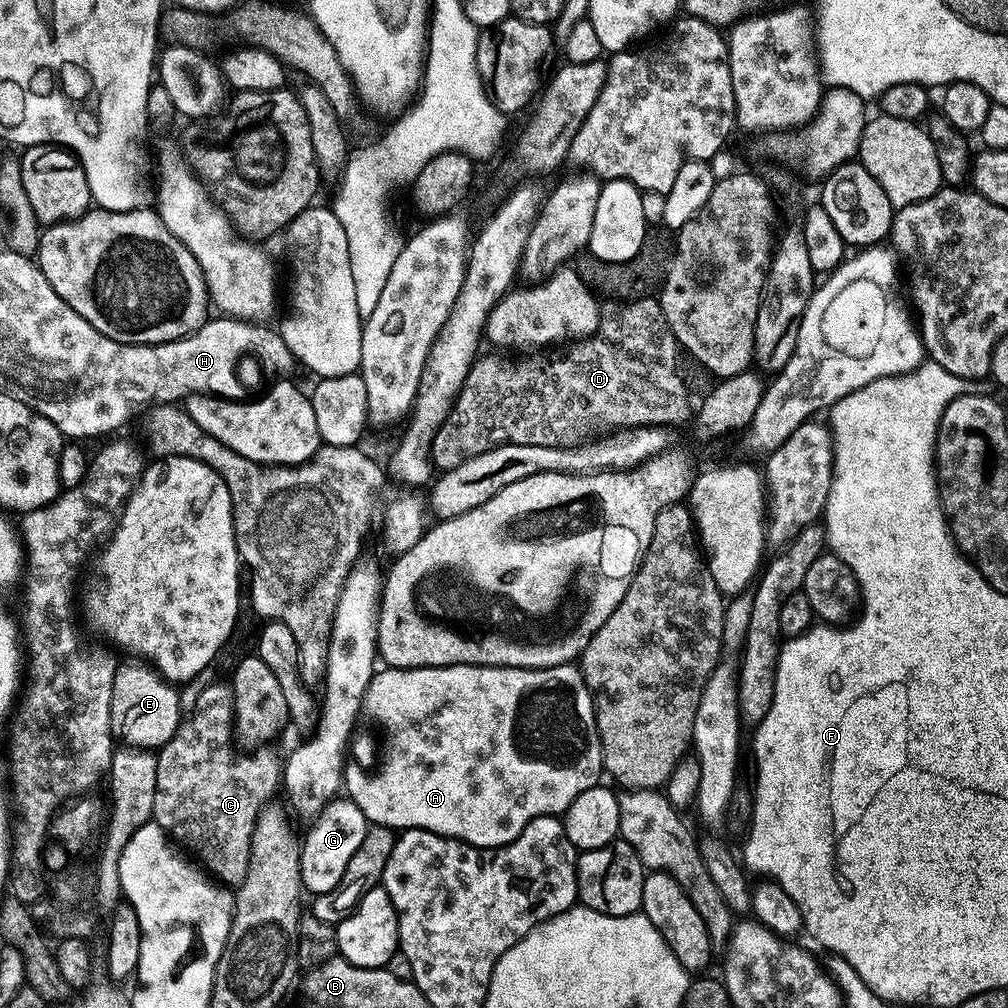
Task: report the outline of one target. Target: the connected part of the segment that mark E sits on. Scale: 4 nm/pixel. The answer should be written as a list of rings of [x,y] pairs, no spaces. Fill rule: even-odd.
[[[144,662],[117,663],[110,694],[110,726],[113,737],[130,748],[159,750],[182,723],[179,691],[155,668]]]

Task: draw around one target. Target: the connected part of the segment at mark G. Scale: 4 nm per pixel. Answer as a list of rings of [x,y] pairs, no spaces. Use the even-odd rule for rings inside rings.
[[[337,798],[329,802],[311,821],[308,833],[303,833],[300,846],[300,873],[304,892],[313,897],[332,892],[338,882],[342,882],[342,874],[346,874],[346,866],[350,866],[350,858],[362,846],[362,838],[366,838],[369,830],[368,819],[347,798]]]

